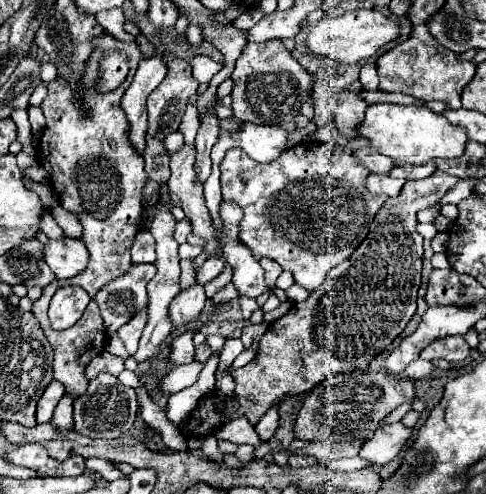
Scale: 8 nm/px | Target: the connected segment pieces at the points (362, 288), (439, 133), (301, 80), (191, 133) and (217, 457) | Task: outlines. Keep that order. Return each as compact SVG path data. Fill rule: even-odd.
M431 175L419 181L407 181L397 197L389 197L385 205L379 209L377 217L369 227L369 235L363 243L353 251L349 261L333 267L327 279L315 291L309 293L307 301L301 305L291 305L289 313L281 319L273 321L265 335L261 337L261 353L245 367L229 373L235 377L235 397L239 399L237 415L247 415L247 419L255 425L263 413L273 407L279 399L293 393L299 395L303 391L313 389L327 375L335 375L341 371L363 371L369 361L385 351L393 339L405 329L409 319L415 313L417 289L421 285L421 257L423 257L423 237L417 233L417 211L435 205L441 197L447 195L461 179L459 177L443 177Z
M379 103L369 105L363 123L357 127L357 137L367 139L373 149L387 155L395 165L423 165L433 159L453 159L465 149L467 135L461 127L451 125L443 115L433 113L421 105L395 105Z
M279 41L247 43L231 79L235 83L231 91L235 117L257 125L287 125L295 121L301 105L317 85L317 77L303 69Z
M186 108L185 114L179 126L184 142L189 145L195 144L195 137L200 126L197 108Z
M215 435L213 437L205 437L201 449L203 449L205 457L209 457L211 461L217 461L217 463L221 461L221 451L217 449L217 437Z

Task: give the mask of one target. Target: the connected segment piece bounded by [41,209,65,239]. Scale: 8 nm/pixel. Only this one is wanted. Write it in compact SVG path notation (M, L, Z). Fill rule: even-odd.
M45 209L41 211L41 231L47 235L47 237L63 237L65 233L61 231L61 227L55 223L55 219L53 219L53 215L51 213L47 213Z

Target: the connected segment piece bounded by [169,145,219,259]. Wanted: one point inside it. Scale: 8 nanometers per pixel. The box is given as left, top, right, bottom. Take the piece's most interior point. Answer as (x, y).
(185, 191)

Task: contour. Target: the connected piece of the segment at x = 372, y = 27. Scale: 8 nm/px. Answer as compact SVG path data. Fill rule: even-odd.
M359 9L359 11L347 11L339 17L323 17L309 29L307 35L307 51L313 55L329 57L333 61L343 61L343 63L357 63L365 61L371 55L377 53L377 49L391 39L399 35L399 25L395 19L383 15L377 9Z

